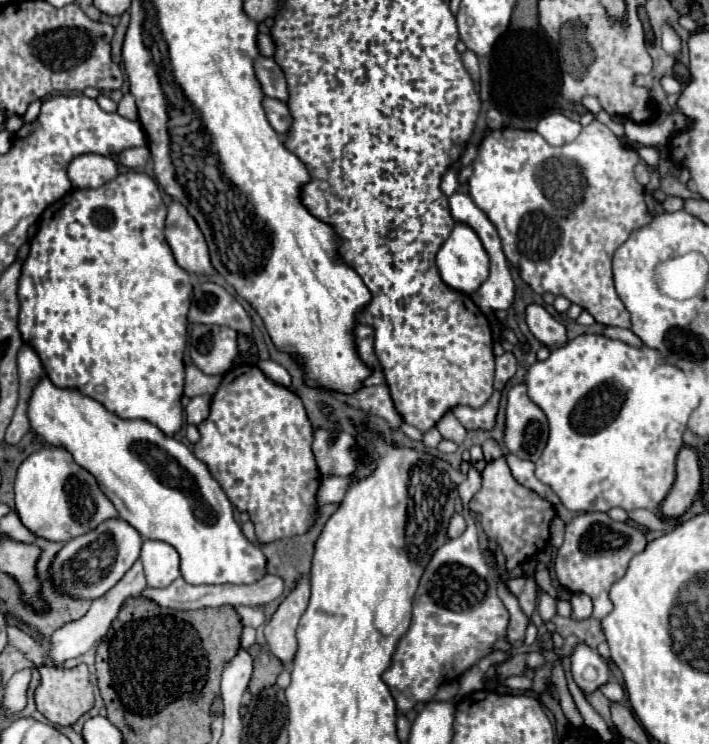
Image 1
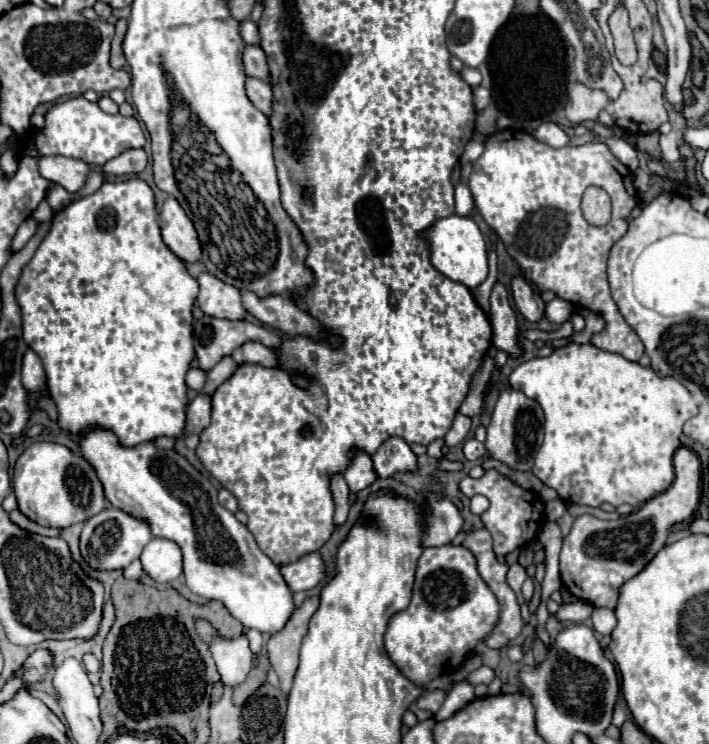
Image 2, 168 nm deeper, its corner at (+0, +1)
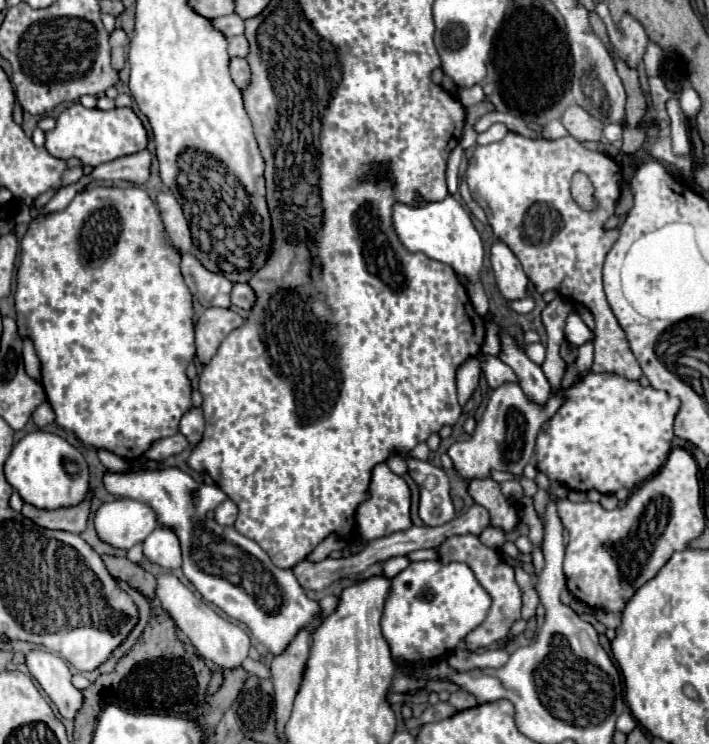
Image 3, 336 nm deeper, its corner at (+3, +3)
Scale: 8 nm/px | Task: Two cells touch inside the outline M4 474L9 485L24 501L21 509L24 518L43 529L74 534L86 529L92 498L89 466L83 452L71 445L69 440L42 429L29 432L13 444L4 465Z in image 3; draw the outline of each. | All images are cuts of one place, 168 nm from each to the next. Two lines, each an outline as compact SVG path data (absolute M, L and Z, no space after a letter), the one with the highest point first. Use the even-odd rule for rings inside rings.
M42 429L29 432L13 444L4 474L24 504L29 503L36 509L55 510L80 505L91 493L89 466L83 452L69 440Z
M90 493L88 498L85 498L80 505L55 510L36 509L33 505L26 503L21 509L21 514L24 518L30 519L36 525L43 527L43 529L79 534L87 527L91 512L91 498L92 494Z

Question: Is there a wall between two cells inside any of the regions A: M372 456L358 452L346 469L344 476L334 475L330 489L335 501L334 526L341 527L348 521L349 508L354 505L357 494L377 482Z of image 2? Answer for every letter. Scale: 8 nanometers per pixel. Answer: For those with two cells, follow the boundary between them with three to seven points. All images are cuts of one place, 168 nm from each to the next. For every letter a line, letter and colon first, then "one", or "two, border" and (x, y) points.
A: two, border (344, 476), (343, 478), (348, 486), (348, 503), (350, 505)

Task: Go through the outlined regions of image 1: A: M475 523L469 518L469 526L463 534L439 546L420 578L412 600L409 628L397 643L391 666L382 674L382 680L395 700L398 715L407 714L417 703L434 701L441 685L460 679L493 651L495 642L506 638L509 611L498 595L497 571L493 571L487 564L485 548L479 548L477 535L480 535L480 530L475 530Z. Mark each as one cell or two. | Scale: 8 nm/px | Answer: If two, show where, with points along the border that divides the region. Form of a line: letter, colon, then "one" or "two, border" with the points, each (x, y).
A: one

